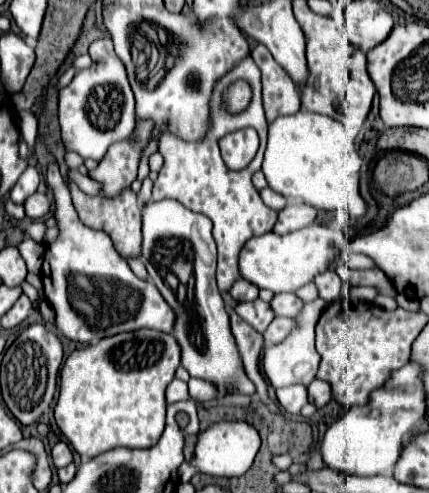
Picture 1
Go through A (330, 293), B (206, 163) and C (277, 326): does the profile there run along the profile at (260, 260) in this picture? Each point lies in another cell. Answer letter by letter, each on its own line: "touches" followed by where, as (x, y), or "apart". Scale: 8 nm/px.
A: touches (321, 273)
B: touches (243, 246)
C: apart

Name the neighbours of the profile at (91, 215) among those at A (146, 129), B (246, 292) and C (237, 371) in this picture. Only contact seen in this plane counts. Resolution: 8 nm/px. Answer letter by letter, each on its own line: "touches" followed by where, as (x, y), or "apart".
A: touches (114, 195)
B: apart
C: touches (141, 232)

